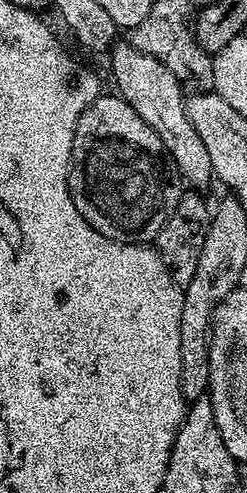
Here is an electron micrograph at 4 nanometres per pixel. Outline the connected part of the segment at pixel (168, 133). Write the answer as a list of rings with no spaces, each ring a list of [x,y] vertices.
[[[121,42],[112,45],[109,50],[111,74],[119,85],[118,97],[124,98],[133,108],[133,112],[137,112],[137,116],[141,116],[141,120],[145,120],[145,124],[149,124],[149,128],[157,132],[161,144],[171,155],[180,175],[190,185],[191,182],[195,185],[192,187],[203,188],[199,186],[209,185],[213,182],[209,151],[205,149],[204,141],[197,134],[197,128],[193,128],[187,115],[185,90],[179,81],[178,73],[170,65],[167,67],[161,59],[154,58],[127,42]]]

